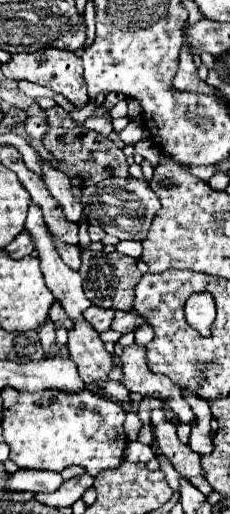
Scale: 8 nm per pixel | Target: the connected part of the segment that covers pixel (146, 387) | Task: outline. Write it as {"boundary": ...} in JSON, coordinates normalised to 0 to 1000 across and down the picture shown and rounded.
{"boundary":[[[565,671],[522,691],[530,702],[530,745],[574,761],[609,765],[617,772],[678,772],[757,796],[783,823],[835,827],[843,804],[826,788],[809,788],[791,761],[774,749],[757,749],[722,730],[670,730],[635,714],[635,679],[600,671]]]}

